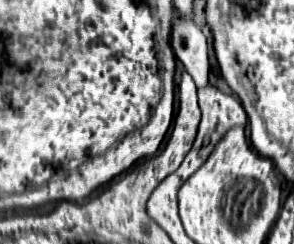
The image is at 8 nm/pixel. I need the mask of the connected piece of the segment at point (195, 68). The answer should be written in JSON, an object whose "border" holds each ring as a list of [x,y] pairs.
{"border":[[[178,17],[172,23],[170,45],[174,49],[176,59],[184,65],[184,69],[192,75],[198,87],[208,83],[208,43],[200,27],[190,17]]]}

